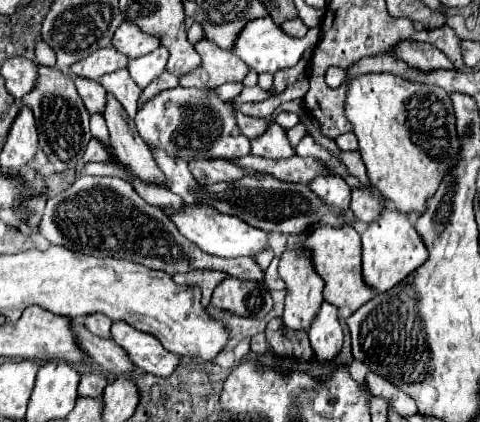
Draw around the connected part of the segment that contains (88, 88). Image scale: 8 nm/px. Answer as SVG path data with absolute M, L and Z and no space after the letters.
M75 79L77 93L81 95L89 113L103 113L105 107L105 89L99 87L93 79Z

